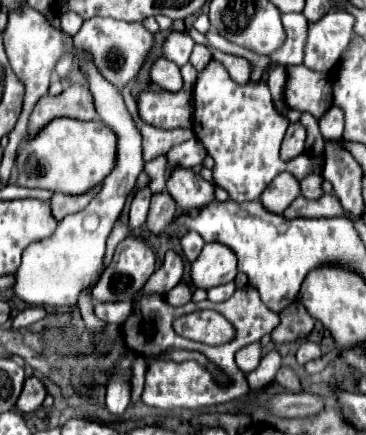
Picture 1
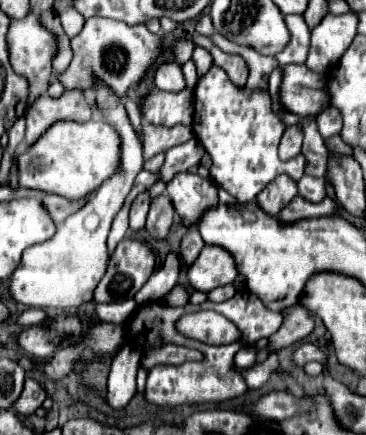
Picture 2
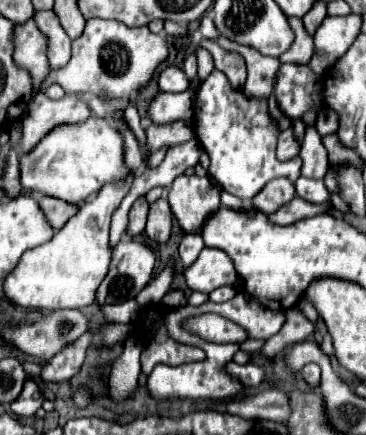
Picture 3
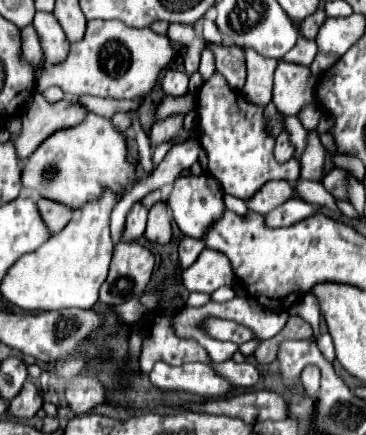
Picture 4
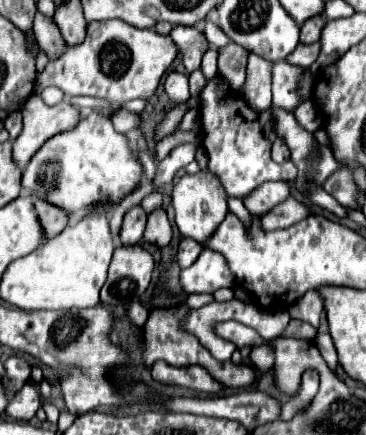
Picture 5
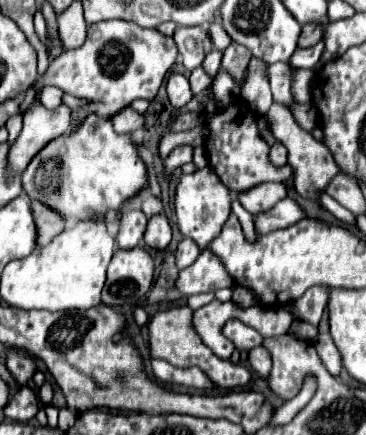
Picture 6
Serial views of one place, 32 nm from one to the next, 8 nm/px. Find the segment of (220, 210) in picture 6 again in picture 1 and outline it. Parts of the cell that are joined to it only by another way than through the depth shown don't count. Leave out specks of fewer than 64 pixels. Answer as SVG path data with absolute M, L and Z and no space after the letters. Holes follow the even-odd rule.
M176 168L166 182L166 192L174 198L180 214L196 214L204 204L214 202L214 184L192 170Z

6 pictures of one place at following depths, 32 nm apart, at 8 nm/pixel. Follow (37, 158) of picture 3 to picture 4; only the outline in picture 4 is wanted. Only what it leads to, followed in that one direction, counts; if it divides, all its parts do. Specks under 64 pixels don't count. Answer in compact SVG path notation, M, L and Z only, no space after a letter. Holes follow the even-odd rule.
M88 114L82 124L58 130L46 138L40 148L26 160L22 170L22 186L36 190L40 196L66 204L72 210L102 196L104 190L122 194L138 180L138 164L128 162L128 146L108 118Z

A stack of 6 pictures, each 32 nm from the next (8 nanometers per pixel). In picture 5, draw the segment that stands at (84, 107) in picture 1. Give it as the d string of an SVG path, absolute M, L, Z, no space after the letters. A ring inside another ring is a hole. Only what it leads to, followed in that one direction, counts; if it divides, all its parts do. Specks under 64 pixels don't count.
M34 94L32 100L26 104L22 116L24 128L12 144L12 160L16 160L18 168L24 168L46 140L60 132L72 130L82 120L82 114L66 100L50 108L38 94Z

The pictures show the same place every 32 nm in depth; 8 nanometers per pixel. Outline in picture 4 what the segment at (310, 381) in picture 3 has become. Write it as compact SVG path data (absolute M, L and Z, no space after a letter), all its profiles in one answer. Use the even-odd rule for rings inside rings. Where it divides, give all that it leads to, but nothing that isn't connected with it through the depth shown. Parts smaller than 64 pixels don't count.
M308 366L302 372L302 386L304 386L304 396L316 396L318 394L318 384L320 384L320 374L316 374L314 366Z

